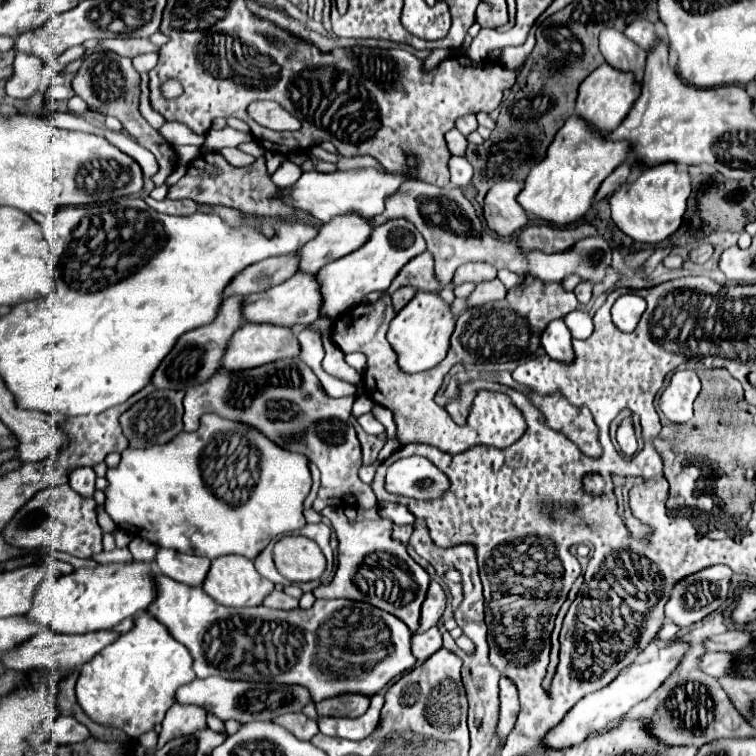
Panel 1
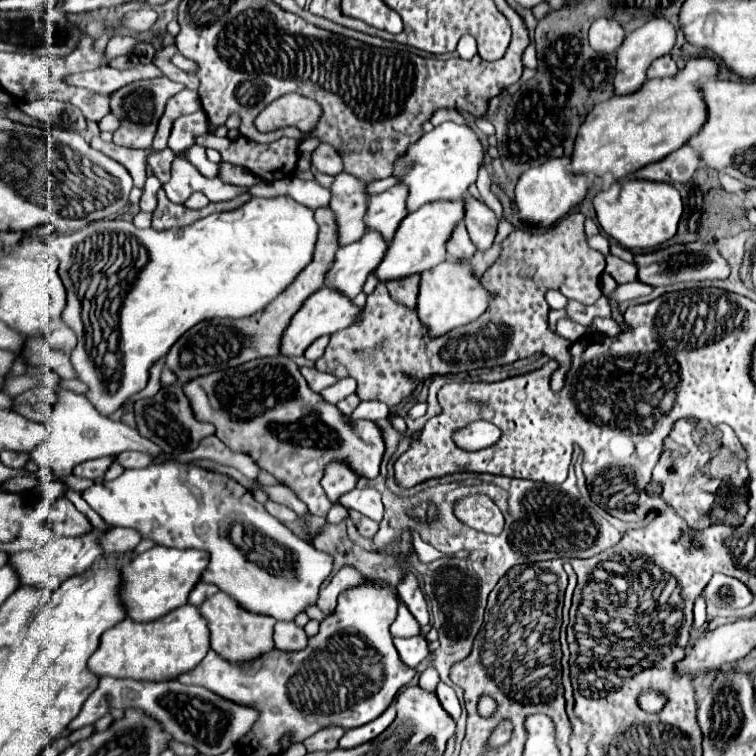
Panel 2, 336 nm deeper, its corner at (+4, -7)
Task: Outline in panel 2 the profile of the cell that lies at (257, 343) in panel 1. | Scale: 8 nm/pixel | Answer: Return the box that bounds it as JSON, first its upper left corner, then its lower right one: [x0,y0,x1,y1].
[280,288,360,356]

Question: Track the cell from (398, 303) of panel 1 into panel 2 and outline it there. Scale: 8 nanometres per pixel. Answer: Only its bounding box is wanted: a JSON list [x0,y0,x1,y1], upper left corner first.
[386,274,420,310]

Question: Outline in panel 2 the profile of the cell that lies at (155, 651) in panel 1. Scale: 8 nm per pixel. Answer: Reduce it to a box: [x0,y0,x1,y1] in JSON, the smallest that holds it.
[88,604,208,680]

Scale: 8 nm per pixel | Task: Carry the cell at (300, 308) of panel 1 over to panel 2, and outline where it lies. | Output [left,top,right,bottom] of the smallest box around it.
[324,232,388,298]

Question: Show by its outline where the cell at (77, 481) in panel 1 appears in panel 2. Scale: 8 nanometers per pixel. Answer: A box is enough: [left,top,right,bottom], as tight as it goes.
[74,458,114,480]

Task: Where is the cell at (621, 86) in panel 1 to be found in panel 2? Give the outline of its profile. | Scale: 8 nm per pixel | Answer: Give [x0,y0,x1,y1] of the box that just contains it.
[614,18,676,96]

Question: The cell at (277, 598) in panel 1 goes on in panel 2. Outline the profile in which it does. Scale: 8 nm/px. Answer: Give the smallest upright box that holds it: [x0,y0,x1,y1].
[274,622,306,650]

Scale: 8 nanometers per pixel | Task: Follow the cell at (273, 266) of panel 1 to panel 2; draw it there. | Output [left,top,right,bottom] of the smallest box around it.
[330,172,368,246]

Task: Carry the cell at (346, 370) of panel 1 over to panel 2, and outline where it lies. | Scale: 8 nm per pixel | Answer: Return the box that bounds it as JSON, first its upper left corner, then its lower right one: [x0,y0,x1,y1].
[300,366,338,392]

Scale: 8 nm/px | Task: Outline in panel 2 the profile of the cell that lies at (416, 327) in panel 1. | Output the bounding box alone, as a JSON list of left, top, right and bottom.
[416,260,490,338]

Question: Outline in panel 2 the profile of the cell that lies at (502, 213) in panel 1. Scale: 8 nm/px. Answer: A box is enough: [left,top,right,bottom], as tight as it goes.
[514,156,588,228]

